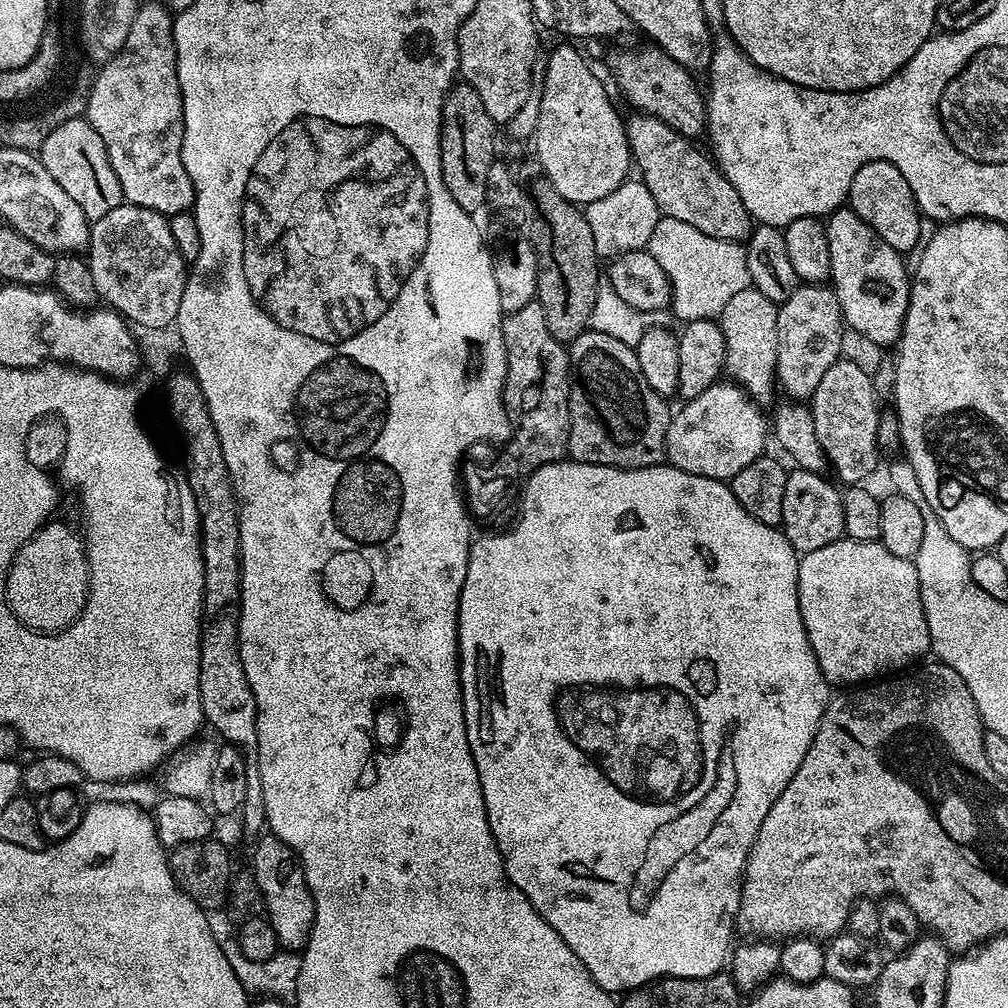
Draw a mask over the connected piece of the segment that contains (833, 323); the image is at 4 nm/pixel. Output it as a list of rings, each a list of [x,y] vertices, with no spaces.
[[[804,284],[796,288],[784,304],[777,307],[778,314],[778,362],[776,363],[776,378],[781,389],[788,391],[787,395],[797,402],[811,401],[814,390],[818,390],[818,382],[825,377],[826,370],[841,359],[840,347],[844,344],[846,325],[844,315],[835,291],[824,284]]]

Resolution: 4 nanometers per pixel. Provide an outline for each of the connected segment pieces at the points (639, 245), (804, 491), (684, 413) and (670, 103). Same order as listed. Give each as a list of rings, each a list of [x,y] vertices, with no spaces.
[[[638,178],[624,181],[613,194],[585,205],[584,213],[594,237],[596,253],[606,260],[615,259],[622,253],[641,251],[647,247],[650,236],[662,215],[658,210],[658,204],[654,201],[654,196]]]
[[[796,468],[789,471],[786,478],[786,494],[782,494],[782,518],[779,527],[797,554],[822,550],[822,546],[830,546],[844,536],[841,489],[826,477],[827,475],[819,472]]]
[[[719,381],[696,398],[685,401],[679,412],[677,410],[673,415],[671,424],[667,428],[665,448],[665,457],[671,467],[684,470],[686,473],[698,474],[700,477],[726,482],[765,453],[766,438],[768,439],[770,434],[767,415],[764,416],[764,410],[743,388],[734,382],[725,381]]]
[[[647,46],[648,48],[624,48],[621,52],[616,52],[612,56],[612,76],[616,79],[616,84],[620,87],[620,92],[633,104],[637,113],[645,116],[653,116],[666,126],[670,126],[683,136],[696,138],[696,135],[703,133],[706,128],[706,100],[702,95],[702,88],[696,85],[697,77],[691,71],[683,68],[672,57],[668,57],[663,49],[657,46]]]

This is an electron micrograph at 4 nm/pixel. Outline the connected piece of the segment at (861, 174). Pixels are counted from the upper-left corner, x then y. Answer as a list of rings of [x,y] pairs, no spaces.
[[[885,160],[866,162],[866,166],[854,174],[854,182],[850,182],[847,203],[856,211],[858,218],[869,224],[882,242],[890,242],[896,252],[908,254],[912,247],[915,249],[921,243],[919,224],[922,213],[916,207],[910,182],[902,178],[898,166],[890,166],[890,162]]]

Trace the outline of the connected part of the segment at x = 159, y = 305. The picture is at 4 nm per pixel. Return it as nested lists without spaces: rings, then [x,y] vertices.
[[[122,202],[117,208],[110,210],[110,214],[102,214],[102,218],[91,221],[86,259],[90,266],[90,274],[94,274],[97,297],[133,325],[175,325],[178,306],[182,306],[186,261],[182,254],[178,254],[178,246],[174,243],[174,234],[170,234],[168,221],[169,217],[163,216],[161,212],[146,210],[142,206],[134,206],[127,202]]]

